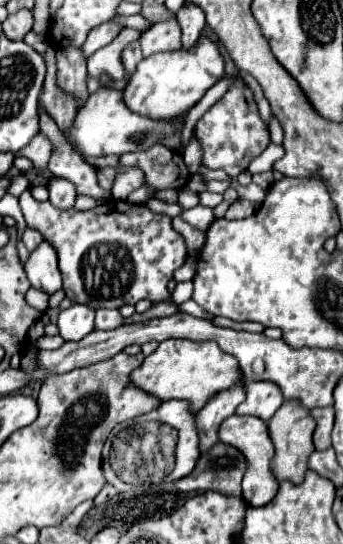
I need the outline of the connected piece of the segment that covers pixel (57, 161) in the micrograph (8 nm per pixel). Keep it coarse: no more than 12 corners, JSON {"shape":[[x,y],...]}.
{"shape":[[45,111],[41,133],[53,147],[47,169],[69,179],[79,195],[105,201],[97,169],[59,137],[59,127]]}

